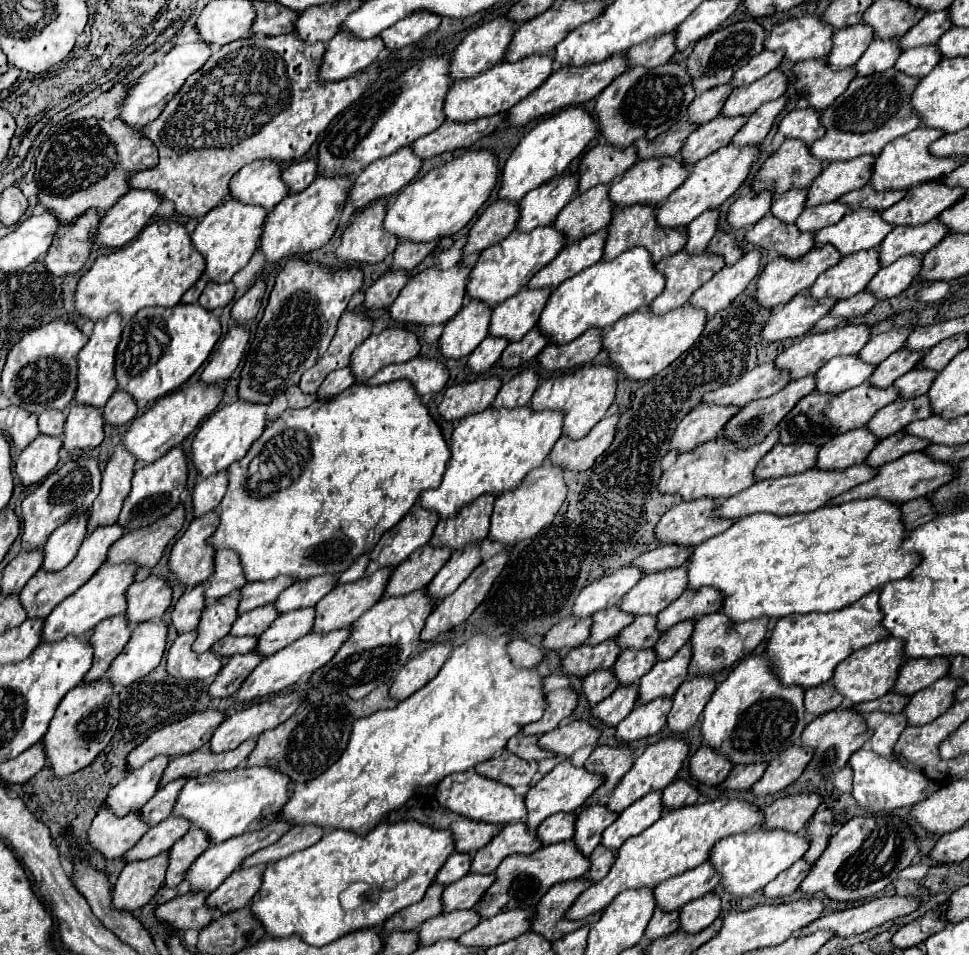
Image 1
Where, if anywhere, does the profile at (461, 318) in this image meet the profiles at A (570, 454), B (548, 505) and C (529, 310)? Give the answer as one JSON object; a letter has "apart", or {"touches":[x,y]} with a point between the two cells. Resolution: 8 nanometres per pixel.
{"A":"apart","B":"apart","C":{"touches":[490,320]}}

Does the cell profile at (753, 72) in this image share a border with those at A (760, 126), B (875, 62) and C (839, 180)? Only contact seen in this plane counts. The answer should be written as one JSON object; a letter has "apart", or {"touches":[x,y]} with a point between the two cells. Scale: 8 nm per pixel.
{"A":"apart","B":"apart","C":"apart"}

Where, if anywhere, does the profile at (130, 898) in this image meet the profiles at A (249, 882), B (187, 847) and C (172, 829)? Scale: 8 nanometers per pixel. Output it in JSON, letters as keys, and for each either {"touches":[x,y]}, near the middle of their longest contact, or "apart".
{"A":"apart","B":{"touches":[167,867]},"C":{"touches":[148,857]}}

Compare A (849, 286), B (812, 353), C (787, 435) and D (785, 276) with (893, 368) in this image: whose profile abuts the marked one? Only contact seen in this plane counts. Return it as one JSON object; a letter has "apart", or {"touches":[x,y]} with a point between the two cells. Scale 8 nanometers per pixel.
{"A":"apart","B":"apart","C":{"touches":[879,386]},"D":"apart"}

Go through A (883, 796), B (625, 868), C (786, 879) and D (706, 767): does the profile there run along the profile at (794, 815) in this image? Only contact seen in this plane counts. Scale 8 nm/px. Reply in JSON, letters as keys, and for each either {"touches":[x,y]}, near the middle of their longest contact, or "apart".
{"A":"apart","B":{"touches":[764,816]},"C":"apart","D":"apart"}

